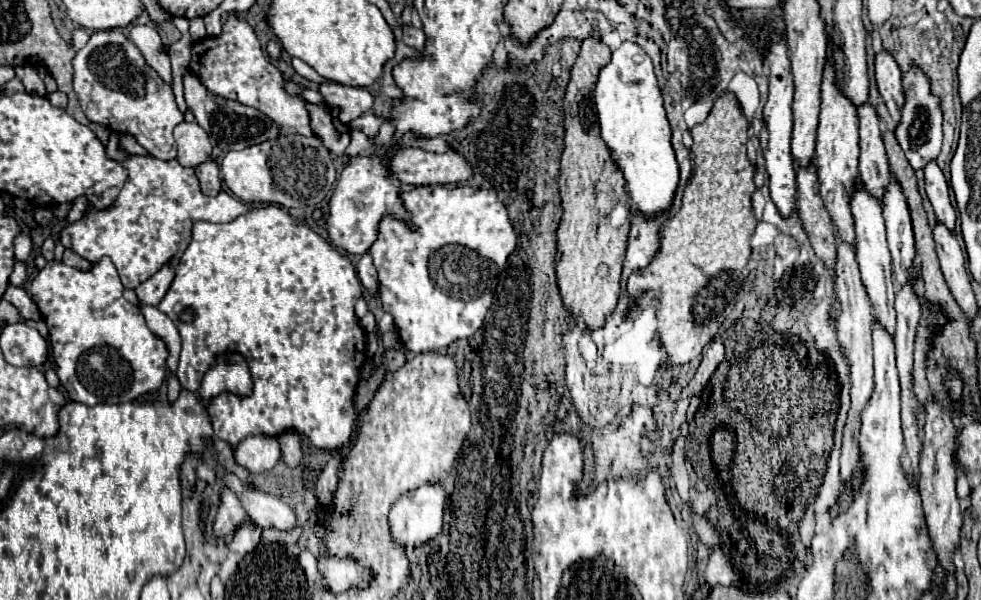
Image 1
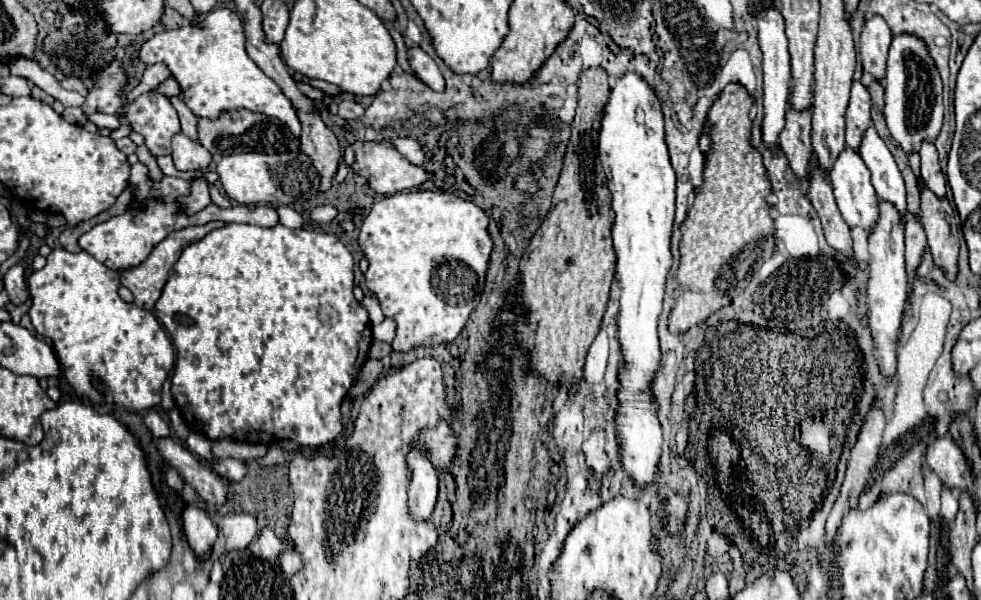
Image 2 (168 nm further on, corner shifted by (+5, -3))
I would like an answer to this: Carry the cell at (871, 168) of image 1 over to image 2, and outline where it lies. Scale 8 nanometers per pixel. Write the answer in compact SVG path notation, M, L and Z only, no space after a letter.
M854 81L852 93L850 93L850 105L846 109L846 145L856 153L860 151L862 137L872 123L870 107L872 107L872 101L870 101L868 89L860 81Z

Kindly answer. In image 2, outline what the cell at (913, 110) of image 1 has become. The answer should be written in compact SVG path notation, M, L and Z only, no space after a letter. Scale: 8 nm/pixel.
M894 35L892 39L892 47L888 53L888 71L886 71L886 79L884 79L884 117L886 117L886 125L892 133L892 139L902 147L902 151L906 155L920 151L922 143L926 141L936 141L940 127L942 127L942 81L940 75L934 67L932 57L928 55L928 51L924 51L924 43L920 43L920 39L912 37L912 35Z

